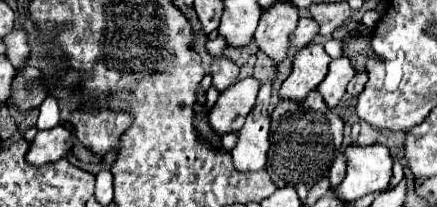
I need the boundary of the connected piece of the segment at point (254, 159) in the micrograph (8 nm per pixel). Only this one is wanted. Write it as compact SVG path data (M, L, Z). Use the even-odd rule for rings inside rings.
M273 66L273 78L261 84L257 102L249 112L243 128L239 130L239 142L231 150L233 164L237 170L261 170L267 164L267 150L269 150L269 100L273 90L273 80L277 76L277 66Z

